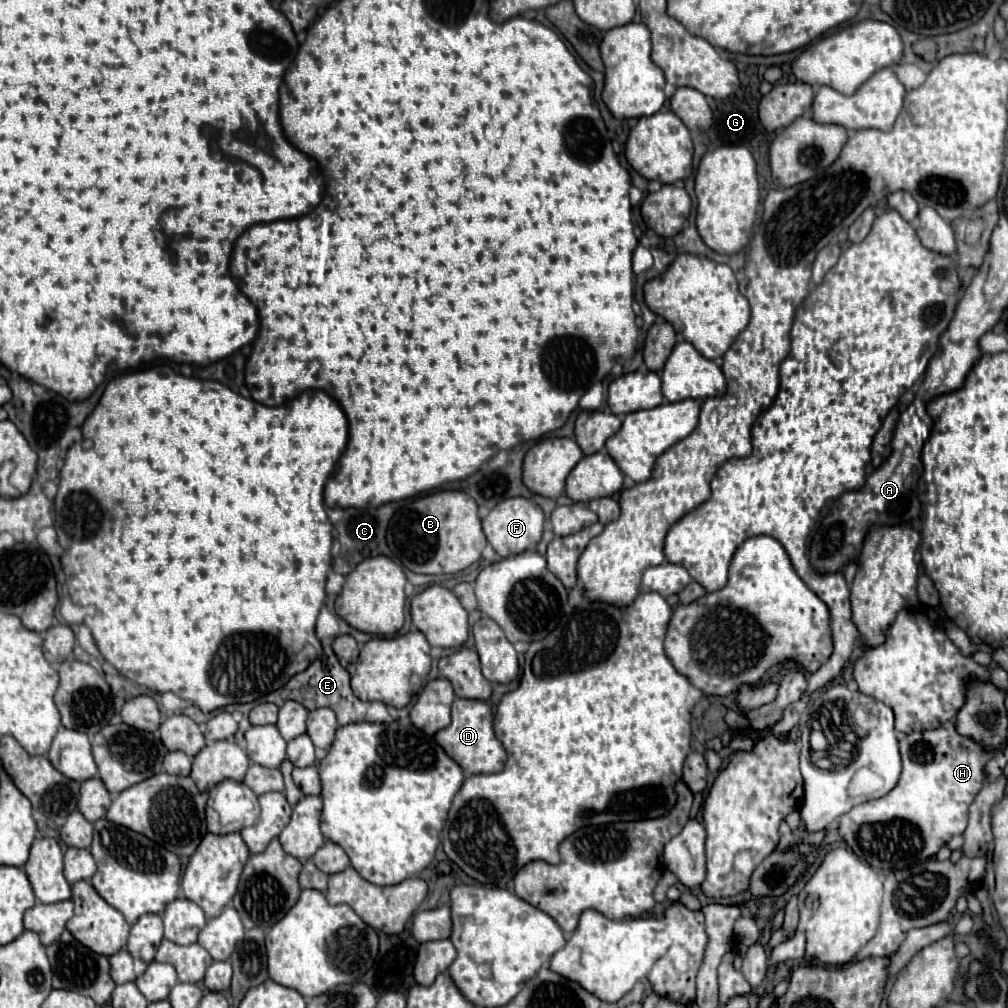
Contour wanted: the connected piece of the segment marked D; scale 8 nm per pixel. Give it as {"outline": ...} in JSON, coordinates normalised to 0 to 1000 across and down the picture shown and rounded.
{"outline":[[[453,692],[447,702],[447,718],[432,728],[432,734],[439,744],[463,766],[463,768],[485,768],[497,766],[503,754],[499,738],[489,726],[489,708],[479,694]]]}

